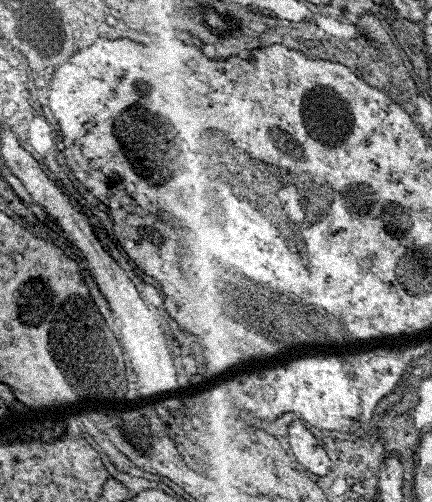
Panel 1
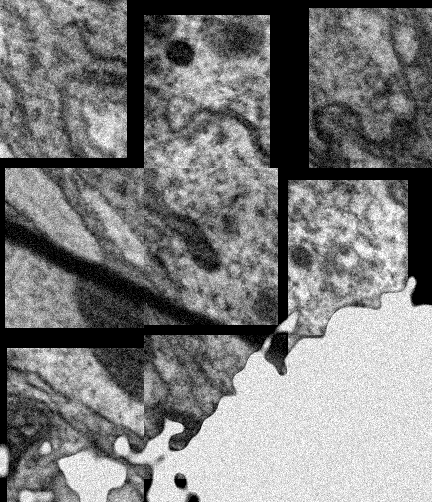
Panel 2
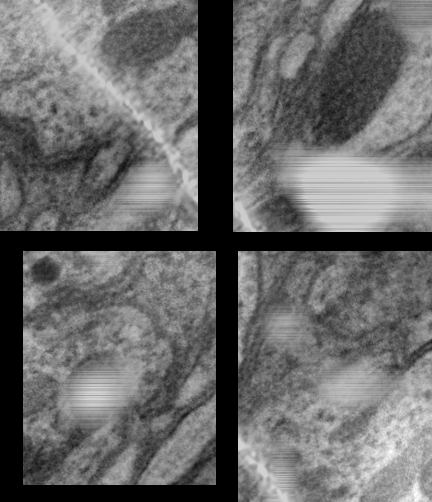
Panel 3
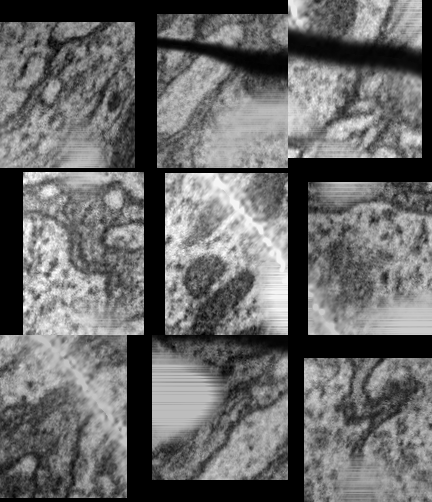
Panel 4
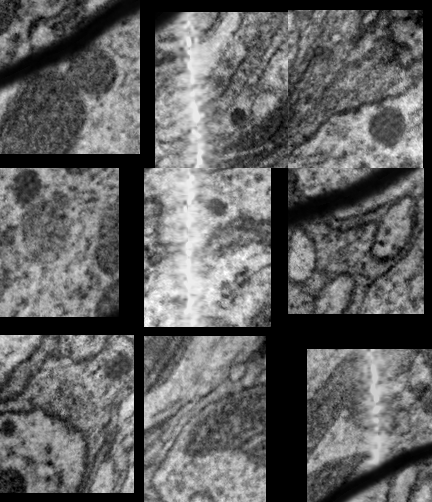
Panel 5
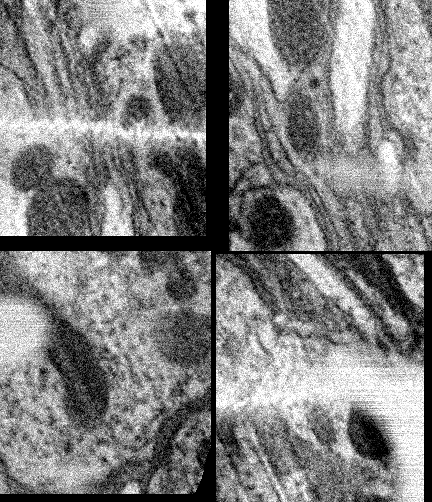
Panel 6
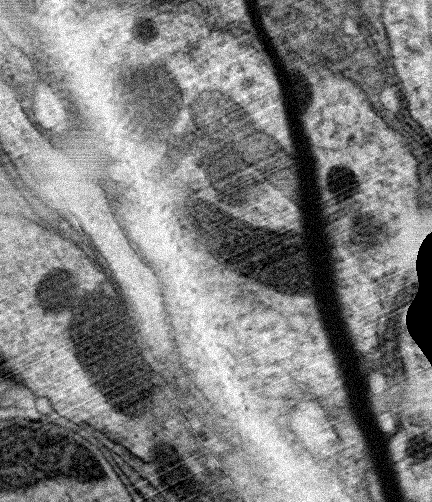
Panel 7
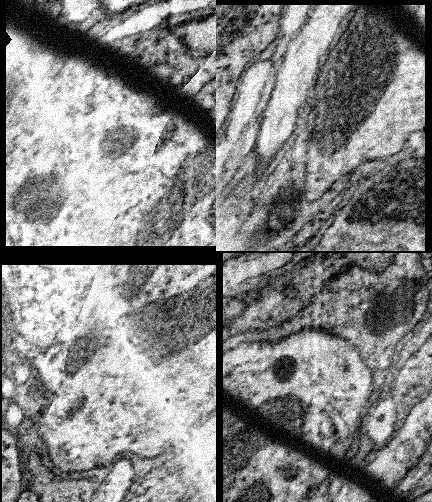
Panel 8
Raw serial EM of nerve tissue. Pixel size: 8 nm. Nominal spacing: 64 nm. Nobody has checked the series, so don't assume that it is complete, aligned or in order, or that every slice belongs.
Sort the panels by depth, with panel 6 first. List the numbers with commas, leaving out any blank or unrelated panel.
6, 1, 8, 7, 5, 3, 4, 2

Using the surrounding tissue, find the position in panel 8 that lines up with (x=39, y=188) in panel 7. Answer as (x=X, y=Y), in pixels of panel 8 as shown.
(x=406, y=466)

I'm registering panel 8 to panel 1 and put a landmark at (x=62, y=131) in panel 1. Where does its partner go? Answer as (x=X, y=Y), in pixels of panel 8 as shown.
(x=361, y=416)

